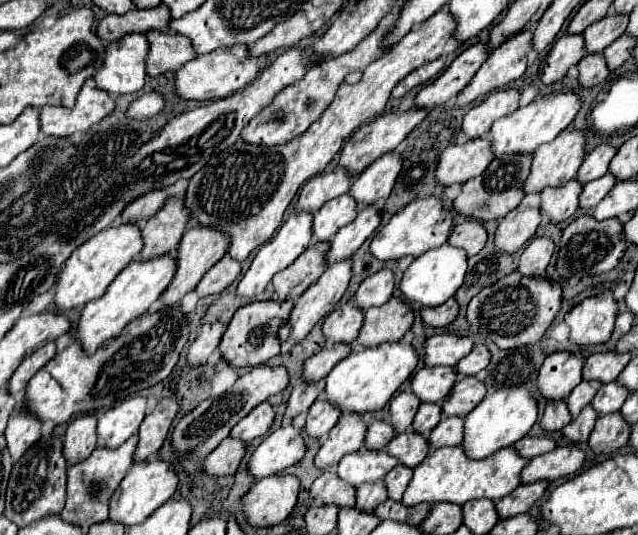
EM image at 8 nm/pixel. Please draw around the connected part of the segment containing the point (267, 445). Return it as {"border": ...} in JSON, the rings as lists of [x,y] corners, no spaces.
{"border":[[[292,425],[280,427],[270,433],[252,453],[248,461],[248,473],[256,479],[282,473],[286,467],[298,463],[304,453],[302,431]]]}

